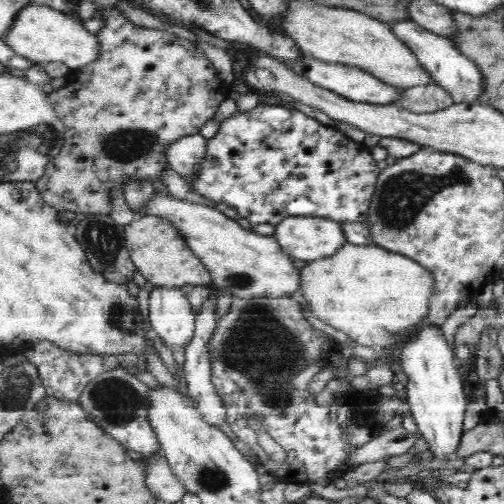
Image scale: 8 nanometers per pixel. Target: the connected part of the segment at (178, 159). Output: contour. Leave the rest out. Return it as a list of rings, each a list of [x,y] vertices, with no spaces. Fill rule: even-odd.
[[[201,135],[177,140],[170,146],[170,169],[175,170],[186,182],[198,182],[204,169],[208,143]]]

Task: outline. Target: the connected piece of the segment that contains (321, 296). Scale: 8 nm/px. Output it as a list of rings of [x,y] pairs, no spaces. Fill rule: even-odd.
[[[344,244],[340,252],[336,252],[334,256],[326,257],[325,259],[320,259],[317,261],[308,262],[304,268],[301,269],[302,275],[302,294],[307,299],[308,304],[310,304],[311,312],[318,317],[321,321],[326,324],[332,325],[338,330],[345,332],[352,341],[358,343],[362,346],[367,347],[380,347],[380,348],[395,348],[400,349],[404,344],[410,344],[414,342],[417,336],[417,332],[421,331],[424,327],[424,322],[428,322],[430,312],[432,312],[432,300],[434,300],[434,295],[437,293],[436,279],[434,278],[434,273],[426,268],[425,264],[414,260],[412,256],[404,256],[398,252],[391,252],[385,250],[383,247],[376,246],[357,246],[356,244]]]

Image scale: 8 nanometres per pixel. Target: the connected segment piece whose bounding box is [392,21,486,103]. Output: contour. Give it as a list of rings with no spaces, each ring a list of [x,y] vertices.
[[[400,21],[392,27],[399,39],[410,47],[418,65],[431,82],[446,90],[455,103],[480,102],[481,96],[486,92],[484,73],[478,63],[466,56],[454,41],[422,28],[415,21]]]

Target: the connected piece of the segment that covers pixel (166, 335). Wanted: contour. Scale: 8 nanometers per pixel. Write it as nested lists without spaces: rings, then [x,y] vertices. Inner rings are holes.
[[[154,284],[149,294],[149,322],[167,346],[188,344],[194,332],[194,312],[186,293],[178,286]]]

